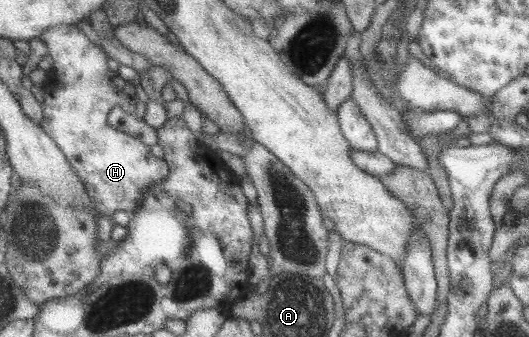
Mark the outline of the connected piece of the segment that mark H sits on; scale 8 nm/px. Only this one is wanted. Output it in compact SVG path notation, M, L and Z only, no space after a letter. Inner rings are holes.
M53 26L45 30L39 40L45 44L46 51L53 59L53 78L46 85L41 126L60 145L101 214L111 217L115 211L135 213L144 205L146 190L162 185L170 176L170 168L164 158L155 157L149 145L145 145L141 139L111 127L107 117L119 105L135 118L145 120L147 103L136 99L137 85L123 80L117 71L109 69L110 55L101 46L95 45L78 26Z

